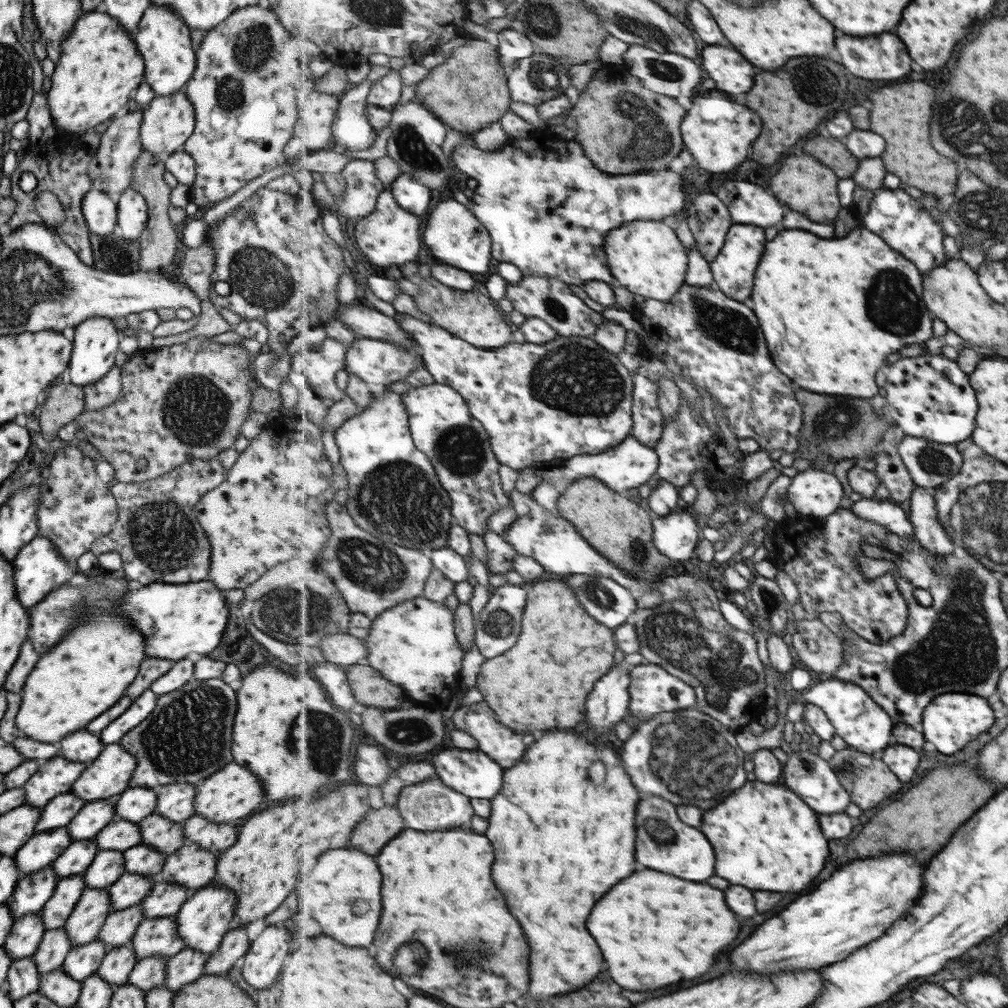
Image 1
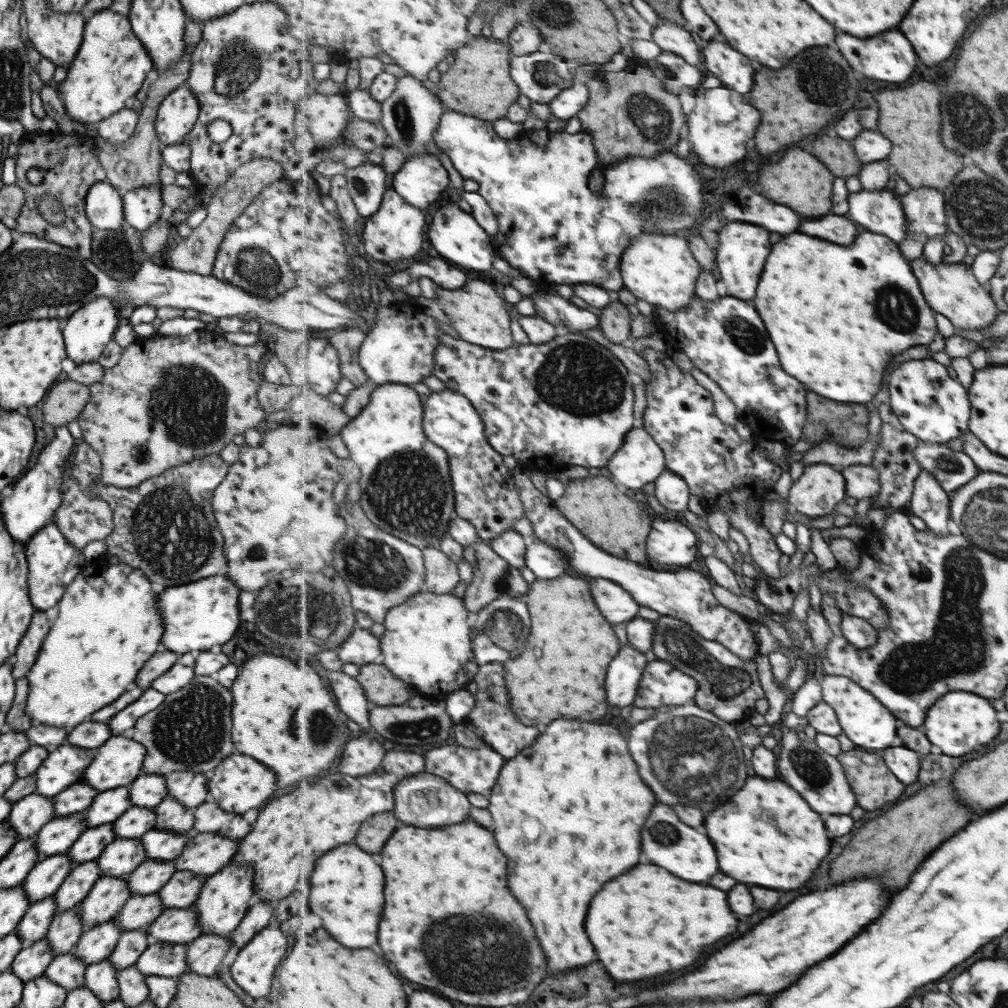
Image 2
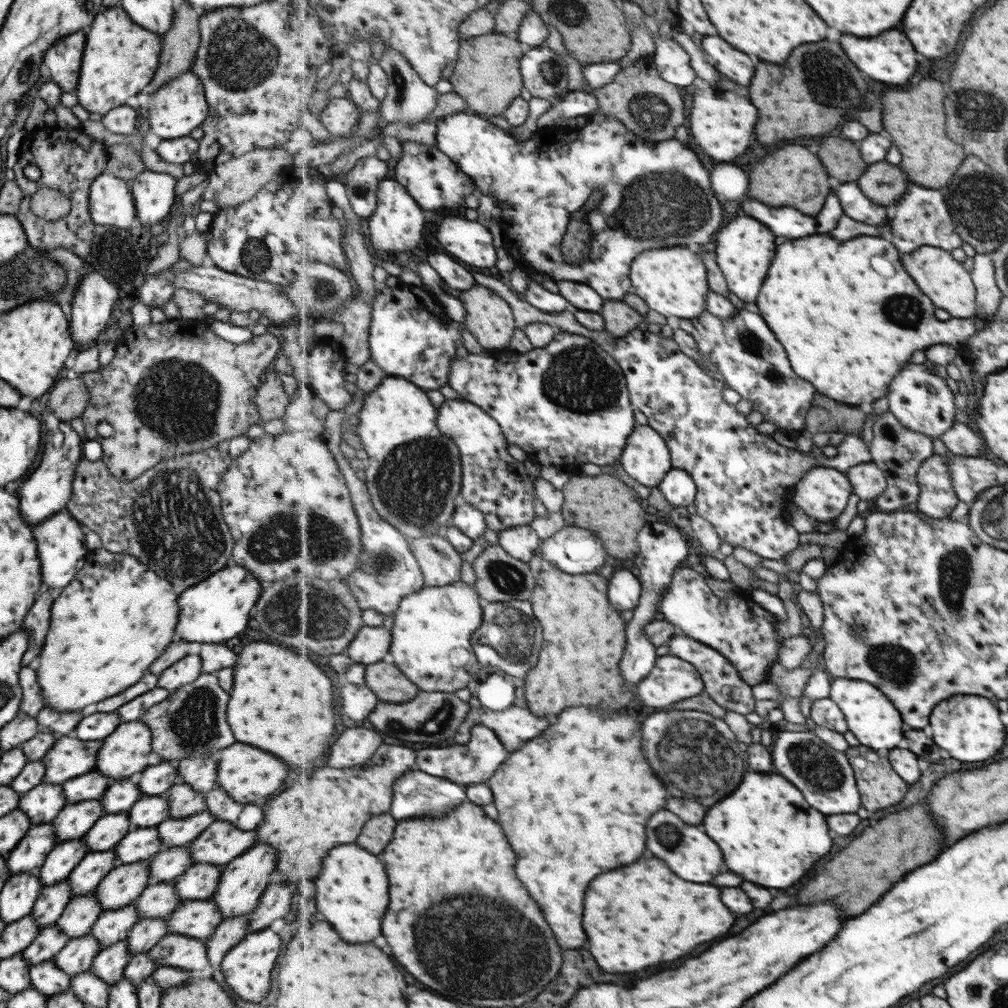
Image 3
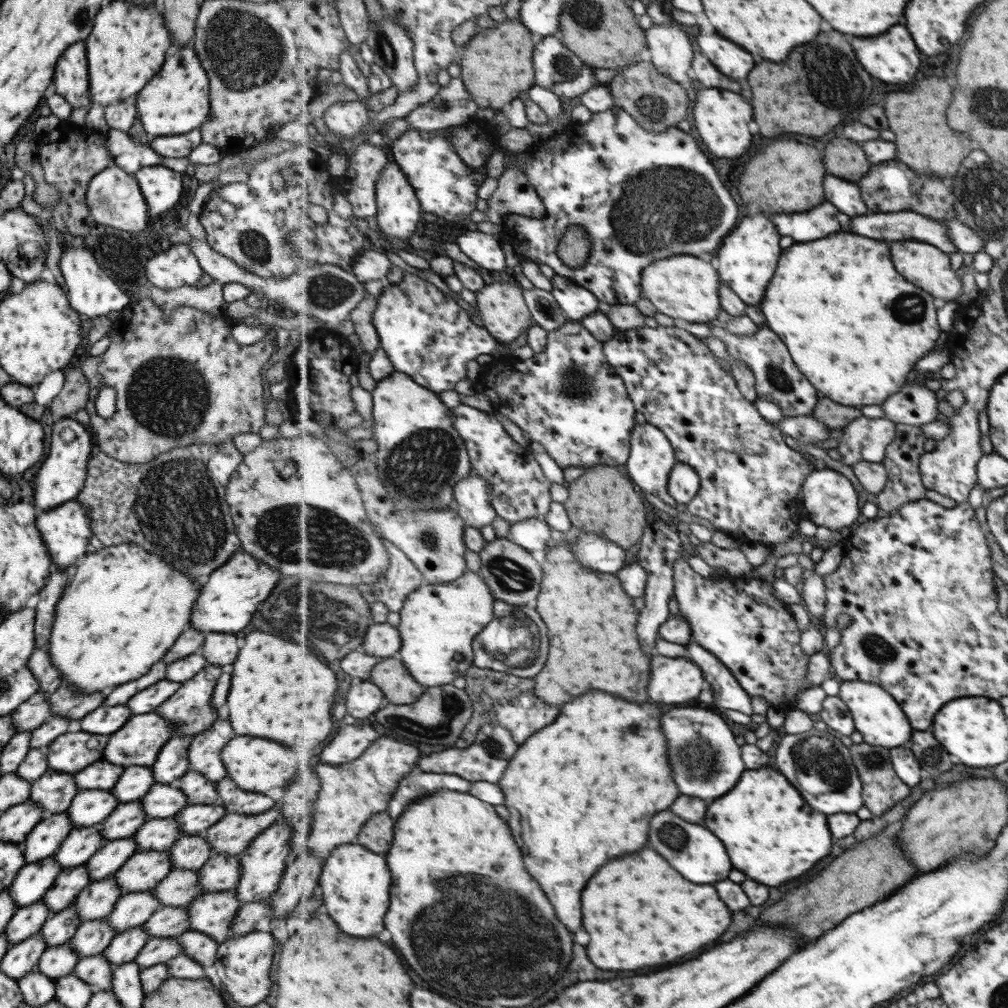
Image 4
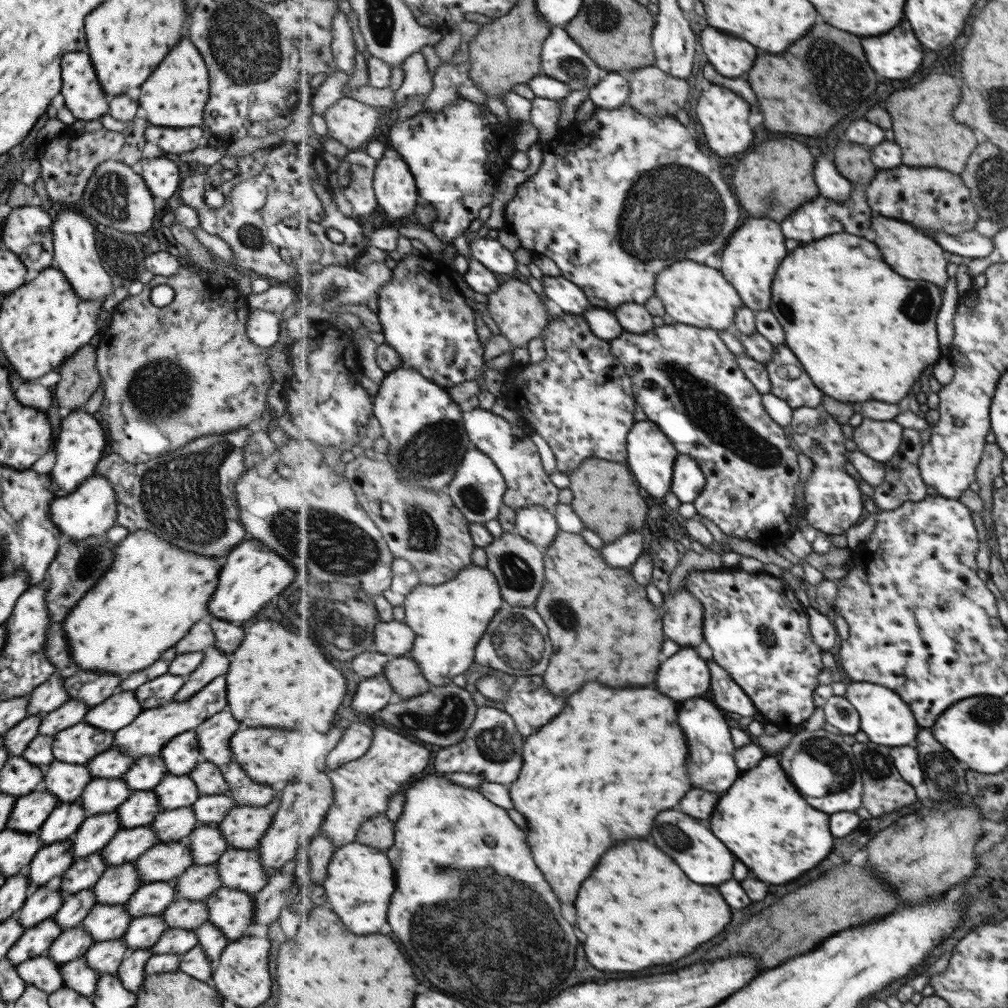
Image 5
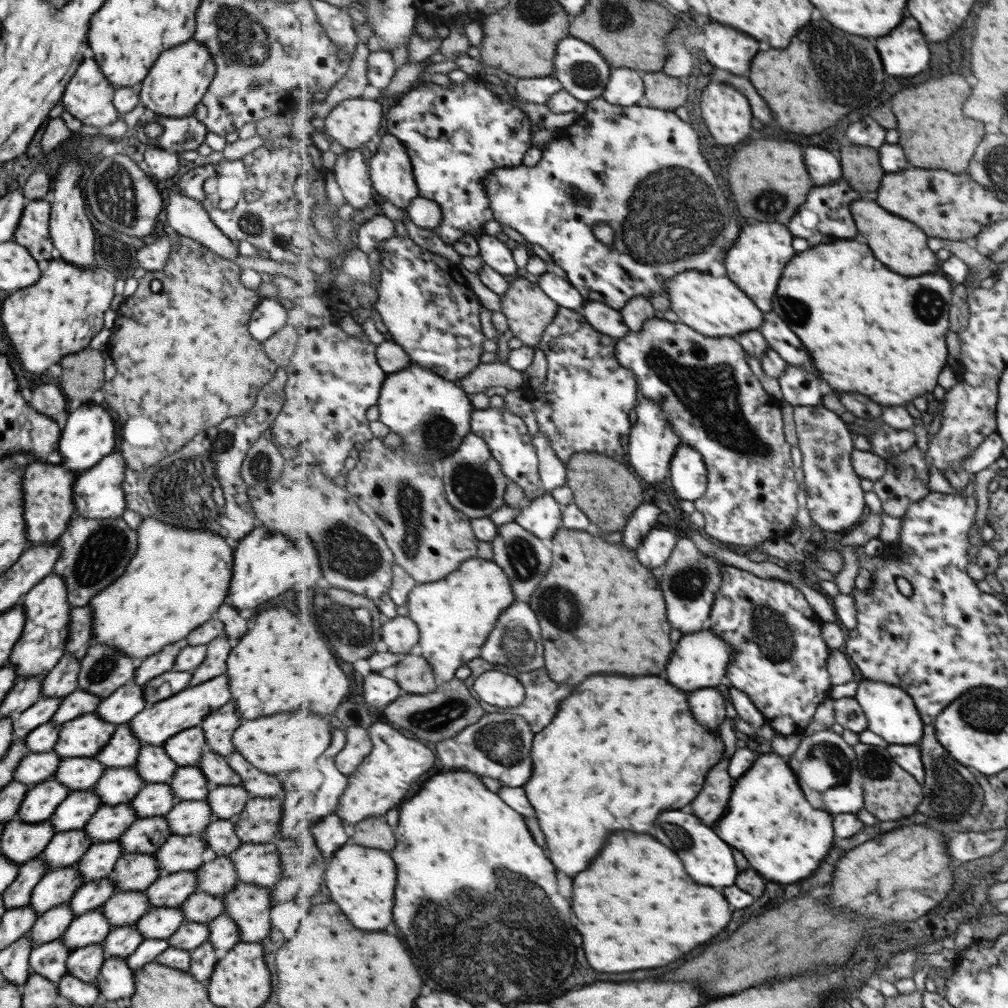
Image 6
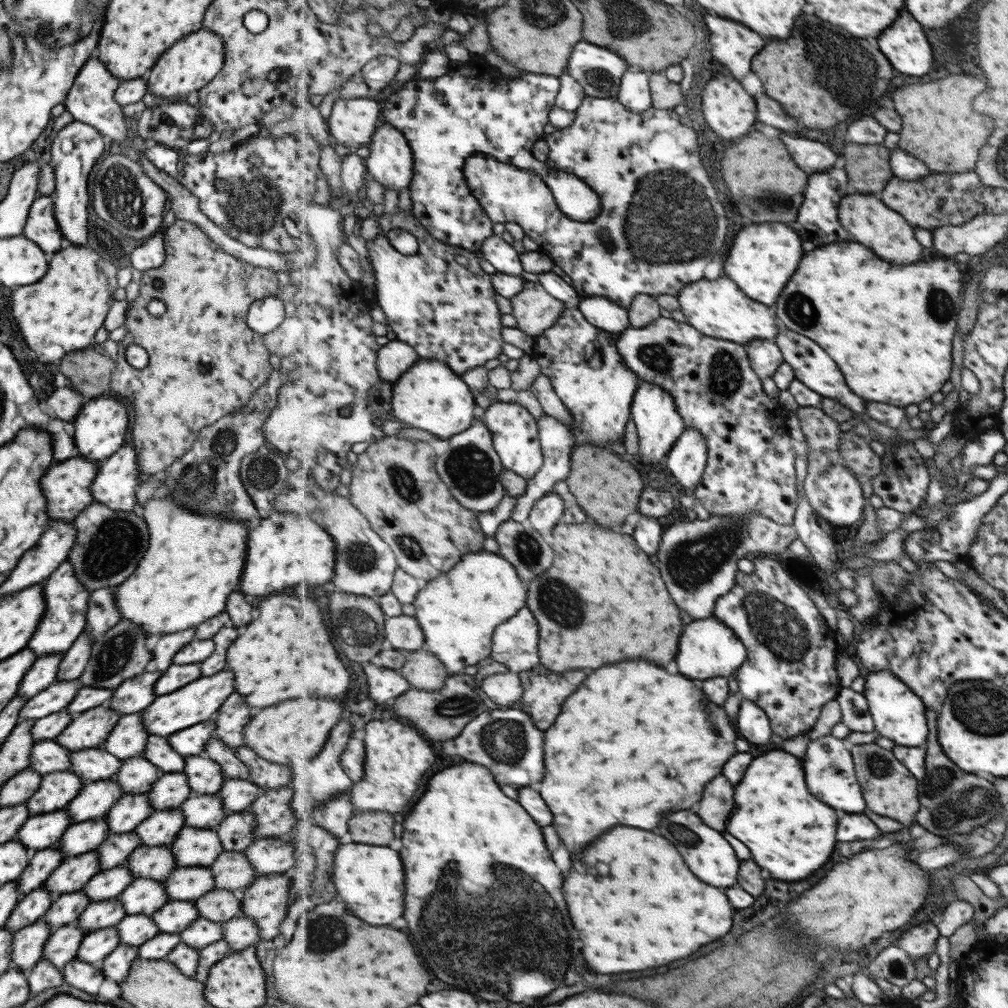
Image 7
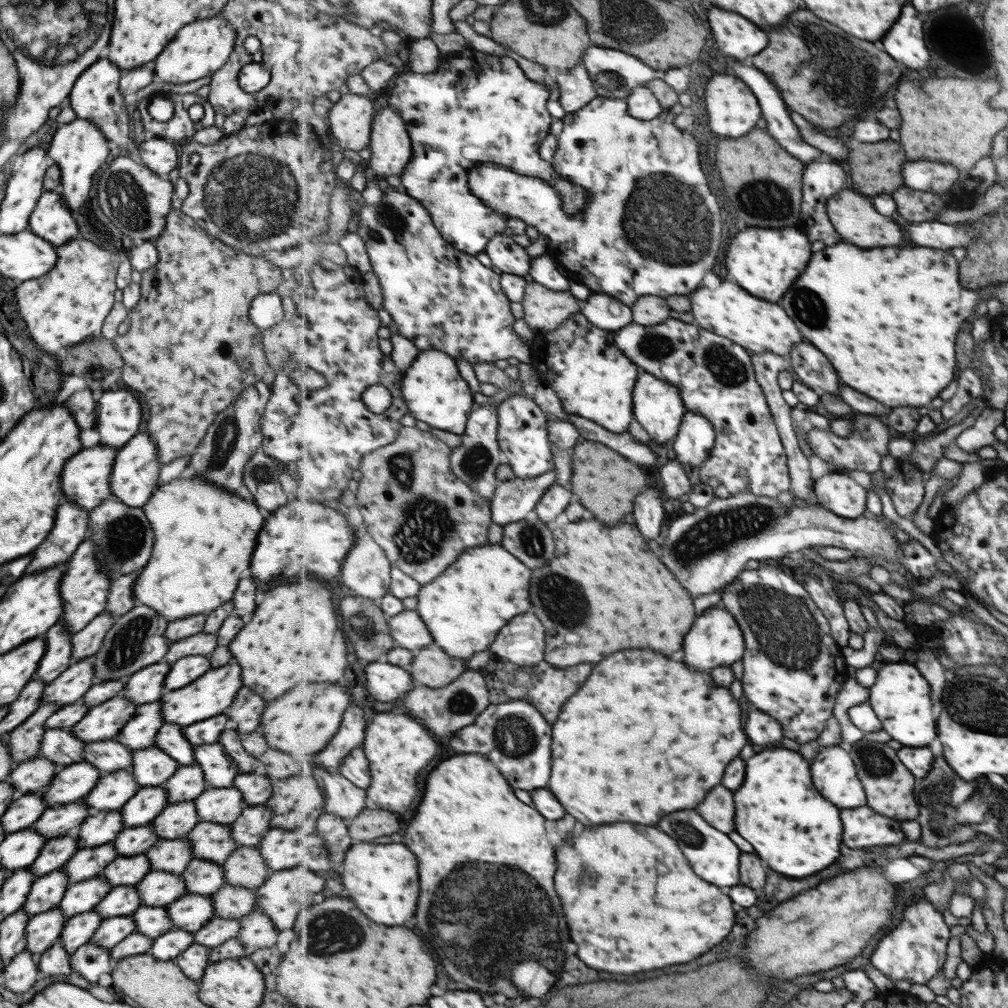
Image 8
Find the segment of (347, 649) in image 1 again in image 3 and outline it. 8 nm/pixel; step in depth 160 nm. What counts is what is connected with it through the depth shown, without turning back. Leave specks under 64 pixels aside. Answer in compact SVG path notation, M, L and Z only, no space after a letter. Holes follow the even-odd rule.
M365 626L351 642L347 654L364 665L390 659L393 634L389 628Z

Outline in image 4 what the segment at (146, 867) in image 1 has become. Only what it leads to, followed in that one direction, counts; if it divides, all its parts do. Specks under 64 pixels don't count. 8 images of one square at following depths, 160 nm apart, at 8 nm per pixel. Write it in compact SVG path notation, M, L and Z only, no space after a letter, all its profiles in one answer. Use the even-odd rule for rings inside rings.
M190 804L185 805L173 818L178 822L181 835L203 834L212 824L223 815L221 804Z

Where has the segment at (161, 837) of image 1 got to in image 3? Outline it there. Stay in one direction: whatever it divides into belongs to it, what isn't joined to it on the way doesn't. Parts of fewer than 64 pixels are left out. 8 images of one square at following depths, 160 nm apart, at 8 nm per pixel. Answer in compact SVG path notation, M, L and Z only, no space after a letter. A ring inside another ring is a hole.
M177 781L168 788L164 796L170 806L168 816L171 818L187 818L206 810L204 794L185 782Z

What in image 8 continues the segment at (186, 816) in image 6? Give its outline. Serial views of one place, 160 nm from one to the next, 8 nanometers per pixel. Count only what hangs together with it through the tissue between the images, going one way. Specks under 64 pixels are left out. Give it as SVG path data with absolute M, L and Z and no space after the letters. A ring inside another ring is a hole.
M206 788L192 800L197 816L201 821L229 825L247 804L243 802L241 792L229 788Z

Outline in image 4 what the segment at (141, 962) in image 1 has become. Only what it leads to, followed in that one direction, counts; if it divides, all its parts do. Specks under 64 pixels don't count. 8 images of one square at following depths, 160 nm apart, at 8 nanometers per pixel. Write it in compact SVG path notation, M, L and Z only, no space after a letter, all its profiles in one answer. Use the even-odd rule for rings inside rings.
M187 930L176 938L181 945L180 953L186 954L193 962L211 971L219 945L213 937L196 930Z

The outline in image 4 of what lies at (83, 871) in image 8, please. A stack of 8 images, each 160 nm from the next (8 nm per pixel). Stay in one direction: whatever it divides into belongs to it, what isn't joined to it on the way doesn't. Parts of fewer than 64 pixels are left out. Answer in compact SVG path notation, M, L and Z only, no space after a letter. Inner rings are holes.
M41 899L29 906L17 907L4 928L8 946L23 942L35 934L50 915L51 913Z

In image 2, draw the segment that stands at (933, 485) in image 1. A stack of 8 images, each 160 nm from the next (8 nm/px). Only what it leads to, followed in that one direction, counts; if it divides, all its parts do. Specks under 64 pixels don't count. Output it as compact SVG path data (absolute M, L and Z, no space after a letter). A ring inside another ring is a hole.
M921 441L914 453L922 470L933 473L948 493L967 484L980 471L963 451L951 450L941 443L929 446Z

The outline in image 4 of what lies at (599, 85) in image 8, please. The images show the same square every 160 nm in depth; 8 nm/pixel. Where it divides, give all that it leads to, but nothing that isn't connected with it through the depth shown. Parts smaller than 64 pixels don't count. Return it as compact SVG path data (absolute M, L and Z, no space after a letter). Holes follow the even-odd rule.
M560 35L545 37L537 41L534 50L536 84L549 89L553 84L575 80L587 64L569 50Z

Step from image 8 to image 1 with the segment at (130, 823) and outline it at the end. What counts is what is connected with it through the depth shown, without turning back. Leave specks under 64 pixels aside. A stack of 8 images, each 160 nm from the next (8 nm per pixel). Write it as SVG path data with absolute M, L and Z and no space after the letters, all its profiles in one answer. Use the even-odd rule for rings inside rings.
M50 865L44 866L41 870L21 873L6 903L13 920L43 909L47 900L51 898L58 879Z

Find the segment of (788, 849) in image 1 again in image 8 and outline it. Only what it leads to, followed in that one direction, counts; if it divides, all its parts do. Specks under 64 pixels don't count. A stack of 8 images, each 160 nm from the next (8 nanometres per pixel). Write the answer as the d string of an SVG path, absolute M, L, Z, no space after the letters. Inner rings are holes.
M777 748L763 750L761 754L753 756L747 762L747 780L741 786L741 790L735 792L735 802L737 802L737 832L755 846L757 854L765 862L769 862L769 866L773 866L775 872L781 872L791 878L805 878L829 868L841 856L843 844L841 810L817 792L811 776L811 764L799 752Z

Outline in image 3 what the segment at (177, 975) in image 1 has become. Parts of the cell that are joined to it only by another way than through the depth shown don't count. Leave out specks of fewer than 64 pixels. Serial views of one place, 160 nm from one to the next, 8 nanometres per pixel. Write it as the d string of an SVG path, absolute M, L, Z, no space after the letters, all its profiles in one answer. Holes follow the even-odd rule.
M234 916L223 919L213 934L204 940L206 944L207 960L211 967L219 967L222 956L245 935L248 928L249 916Z

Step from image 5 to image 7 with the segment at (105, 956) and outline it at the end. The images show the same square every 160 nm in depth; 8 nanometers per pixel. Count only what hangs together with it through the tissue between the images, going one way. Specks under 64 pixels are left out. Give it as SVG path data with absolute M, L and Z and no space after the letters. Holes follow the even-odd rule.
M144 914L125 915L115 928L119 935L118 944L134 947L160 933L153 919Z

